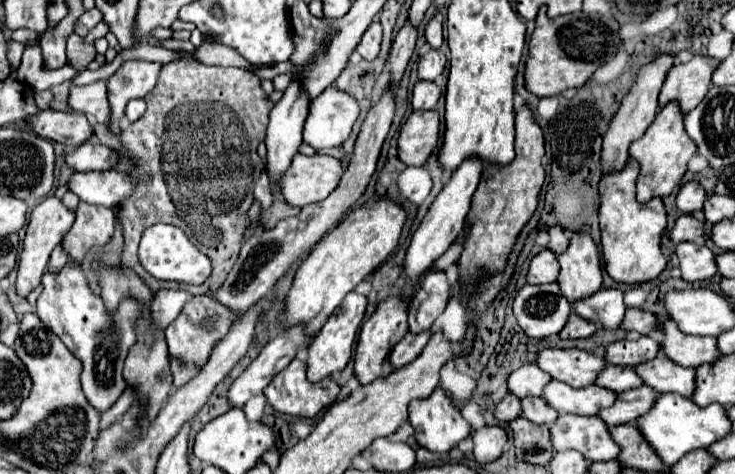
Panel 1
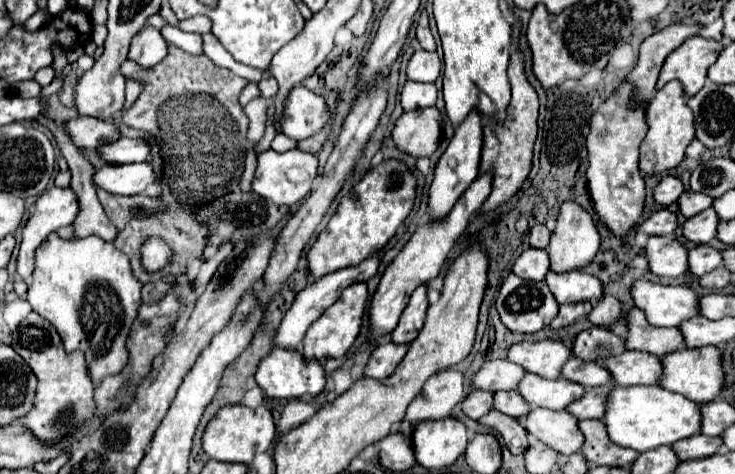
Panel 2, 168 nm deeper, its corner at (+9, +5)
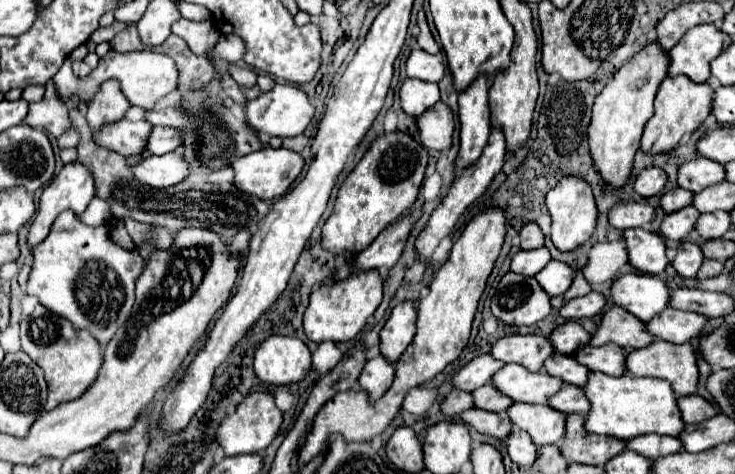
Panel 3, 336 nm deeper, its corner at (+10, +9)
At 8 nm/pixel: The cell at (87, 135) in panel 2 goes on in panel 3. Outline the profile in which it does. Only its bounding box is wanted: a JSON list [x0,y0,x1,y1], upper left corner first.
[94,120,152,156]

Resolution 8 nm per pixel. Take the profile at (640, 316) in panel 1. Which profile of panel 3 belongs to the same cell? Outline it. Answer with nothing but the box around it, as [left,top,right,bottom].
[558,292,606,320]

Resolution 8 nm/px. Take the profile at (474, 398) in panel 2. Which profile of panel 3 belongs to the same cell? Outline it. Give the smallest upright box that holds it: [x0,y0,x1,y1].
[442,390,474,416]

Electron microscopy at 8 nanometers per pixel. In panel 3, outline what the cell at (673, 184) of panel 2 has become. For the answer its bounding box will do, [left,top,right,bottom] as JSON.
[634,168,666,198]

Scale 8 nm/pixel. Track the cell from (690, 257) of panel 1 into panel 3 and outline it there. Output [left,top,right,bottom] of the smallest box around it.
[624,228,670,274]

